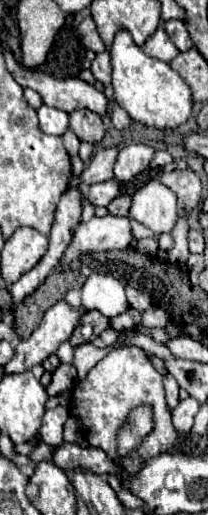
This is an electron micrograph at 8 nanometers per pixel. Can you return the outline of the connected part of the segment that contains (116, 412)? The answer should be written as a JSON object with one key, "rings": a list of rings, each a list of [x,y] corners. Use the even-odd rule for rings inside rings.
{"rings":[[[123,345],[111,349],[89,373],[83,381],[73,385],[73,409],[81,417],[81,435],[91,443],[91,447],[99,447],[107,453],[107,457],[121,469],[121,475],[133,479],[147,461],[157,455],[169,453],[171,447],[177,443],[177,431],[171,423],[171,411],[165,401],[165,387],[163,377],[151,365],[147,353],[133,345]],[[135,407],[151,407],[153,411],[153,431],[145,435],[139,445],[129,451],[127,455],[119,455],[117,451],[117,435],[127,423],[131,411]]]}

